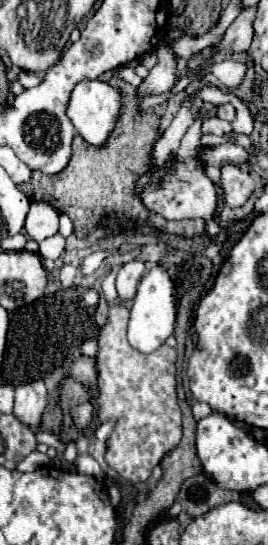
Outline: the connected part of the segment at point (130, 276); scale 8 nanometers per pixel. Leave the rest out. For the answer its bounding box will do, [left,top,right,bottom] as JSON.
[115,259,145,303]

